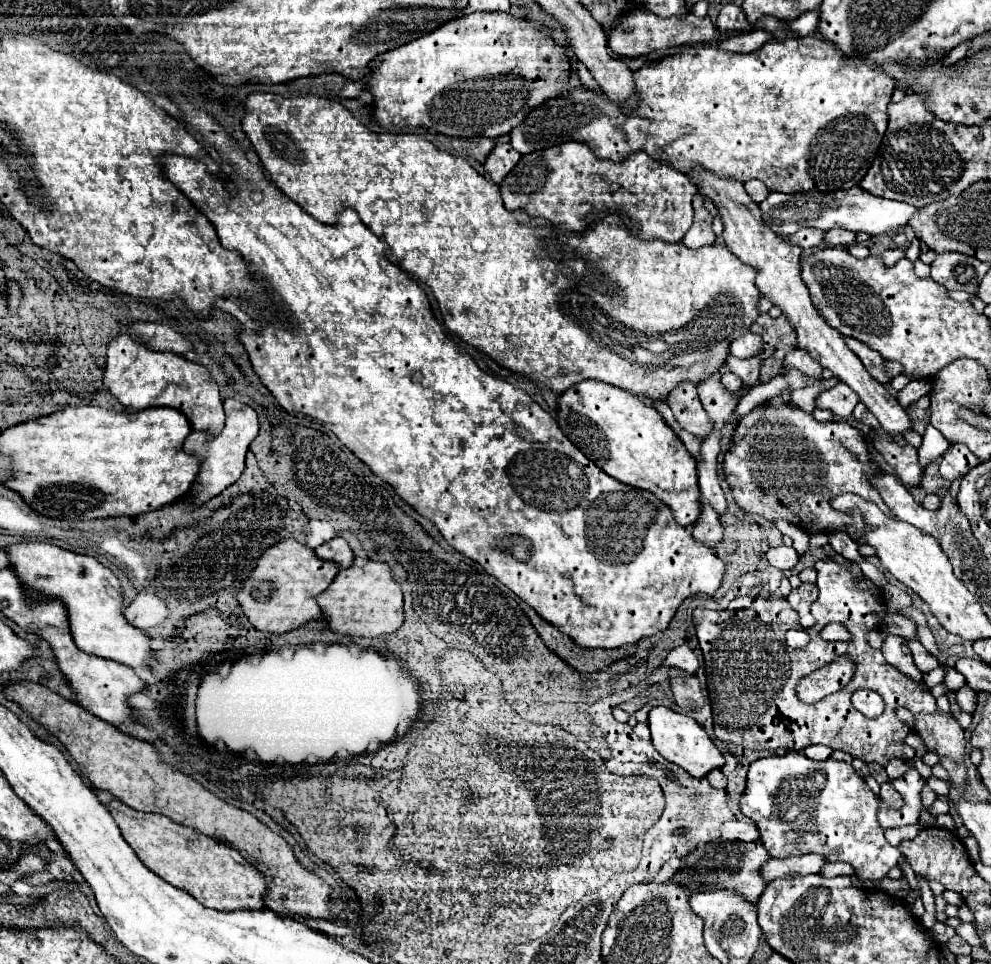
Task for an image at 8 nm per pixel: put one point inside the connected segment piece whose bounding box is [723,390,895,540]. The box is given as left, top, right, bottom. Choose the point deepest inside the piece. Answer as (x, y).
(787, 466)

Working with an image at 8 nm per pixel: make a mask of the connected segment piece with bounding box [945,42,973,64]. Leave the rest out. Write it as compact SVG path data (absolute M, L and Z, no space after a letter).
M967 42L967 44L961 44L961 46L953 48L953 50L951 50L951 54L947 54L945 62L947 62L947 64L955 64L955 62L963 60L963 58L967 56L967 50L969 50L971 46L973 46L973 44L971 44L971 42Z

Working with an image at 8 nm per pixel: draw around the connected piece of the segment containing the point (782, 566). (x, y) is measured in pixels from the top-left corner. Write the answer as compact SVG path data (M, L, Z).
M779 546L779 548L771 548L765 558L769 560L771 566L779 568L779 570L793 570L799 562L799 556L795 552L795 548L789 546Z

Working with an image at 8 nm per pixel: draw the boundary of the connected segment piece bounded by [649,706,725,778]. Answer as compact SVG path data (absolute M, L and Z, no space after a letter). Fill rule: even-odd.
M655 706L649 712L649 728L651 728L653 746L657 748L657 752L665 760L681 766L691 776L703 778L711 770L723 768L723 764L725 764L723 754L719 752L719 748L711 742L711 738L707 736L707 732L693 718L689 718L685 714L677 714L677 712L673 712L673 710L665 708L665 706Z

